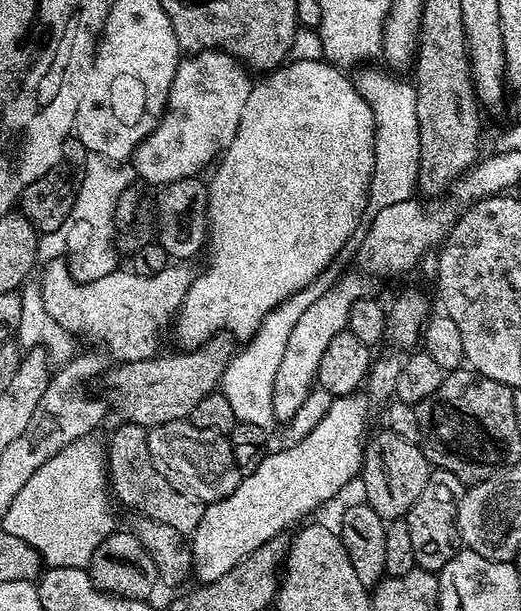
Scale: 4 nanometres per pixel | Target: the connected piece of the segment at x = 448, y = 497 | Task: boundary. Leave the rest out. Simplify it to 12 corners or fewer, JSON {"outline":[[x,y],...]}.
{"outline":[[433,468],[406,518],[419,568],[450,563],[465,482]]}

